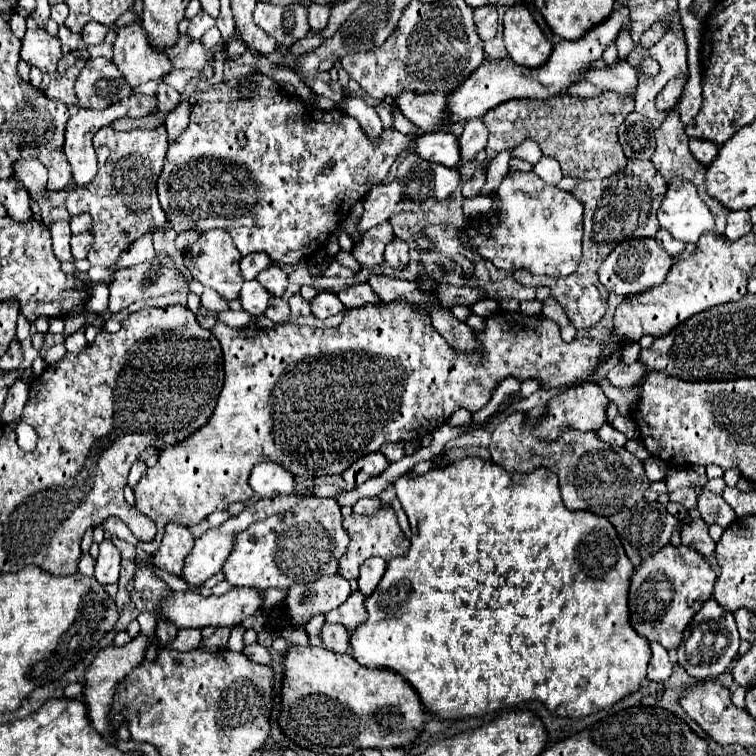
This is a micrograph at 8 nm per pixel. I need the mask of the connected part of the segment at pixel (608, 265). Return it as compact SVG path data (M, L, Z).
M634 238L634 240L624 240L612 250L612 254L600 264L598 276L610 292L626 296L632 292L642 292L660 286L666 274L670 272L672 264L674 258L666 256L666 252L662 252L662 248L656 244L654 238Z

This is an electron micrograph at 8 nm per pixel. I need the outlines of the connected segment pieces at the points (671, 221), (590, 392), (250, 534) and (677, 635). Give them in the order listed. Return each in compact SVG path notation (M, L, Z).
M674 176L658 210L660 226L682 242L698 242L704 232L715 231L714 218L698 196L696 186L684 176Z
M586 382L578 388L570 388L566 392L560 392L548 402L548 412L544 414L544 420L538 424L534 434L538 438L552 440L552 438L558 438L560 430L566 430L566 428L578 428L582 432L588 432L588 430L596 432L602 424L608 422L608 416L606 416L608 404L610 404L610 400L604 396L604 392L600 390L600 386L596 382Z
M312 498L312 500L304 500L300 506L292 508L286 514L270 516L240 532L236 536L232 554L226 558L222 572L232 586L248 586L260 590L290 588L292 584L312 584L322 576L338 574L340 558L346 554L348 544L350 544L350 534L342 526L342 512L338 502L334 498Z
M668 544L662 552L650 556L650 560L644 560L632 574L628 604L634 630L650 642L660 642L666 650L678 648L688 622L704 606L704 602L712 598L714 580L716 574L702 554L688 546L674 548Z

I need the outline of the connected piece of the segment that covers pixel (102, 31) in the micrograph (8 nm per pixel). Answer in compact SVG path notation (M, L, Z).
M88 22L82 30L82 38L84 38L86 44L100 44L104 40L106 32L108 32L106 26L102 26L98 22Z

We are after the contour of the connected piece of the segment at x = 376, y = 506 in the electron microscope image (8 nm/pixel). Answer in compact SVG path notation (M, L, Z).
M360 498L352 508L354 514L374 514L384 508L384 502L380 498Z

